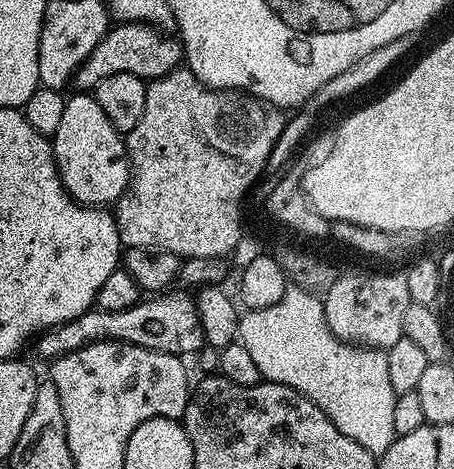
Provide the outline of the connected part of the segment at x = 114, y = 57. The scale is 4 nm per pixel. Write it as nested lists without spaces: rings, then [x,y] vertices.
[[[142,21],[115,23],[108,28],[101,43],[97,43],[97,47],[93,47],[91,54],[79,65],[73,85],[79,91],[93,91],[97,83],[101,83],[101,79],[109,79],[109,75],[128,73],[144,79],[164,77],[166,73],[180,68],[183,60],[182,44],[164,30],[155,29]]]

